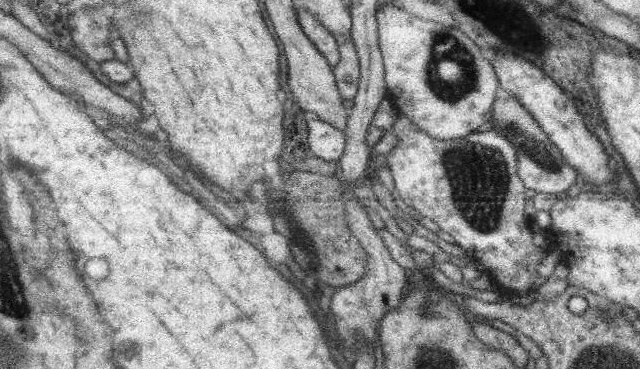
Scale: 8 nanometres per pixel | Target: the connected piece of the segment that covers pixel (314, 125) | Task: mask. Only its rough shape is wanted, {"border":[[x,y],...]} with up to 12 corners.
{"border":[[317,118],[307,121],[307,143],[317,158],[334,163],[344,134]]}

